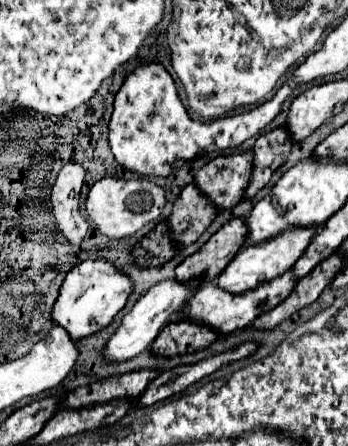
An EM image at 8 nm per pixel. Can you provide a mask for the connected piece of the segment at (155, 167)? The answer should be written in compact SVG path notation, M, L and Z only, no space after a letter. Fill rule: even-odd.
M151 63L133 71L119 93L115 95L113 103L113 117L109 121L109 147L115 161L133 173L145 177L167 177L171 174L170 165L175 161L189 161L199 151L215 151L215 149L229 149L239 147L245 139L259 133L267 123L267 101L253 111L221 117L211 123L199 123L189 119L175 83L165 67Z

